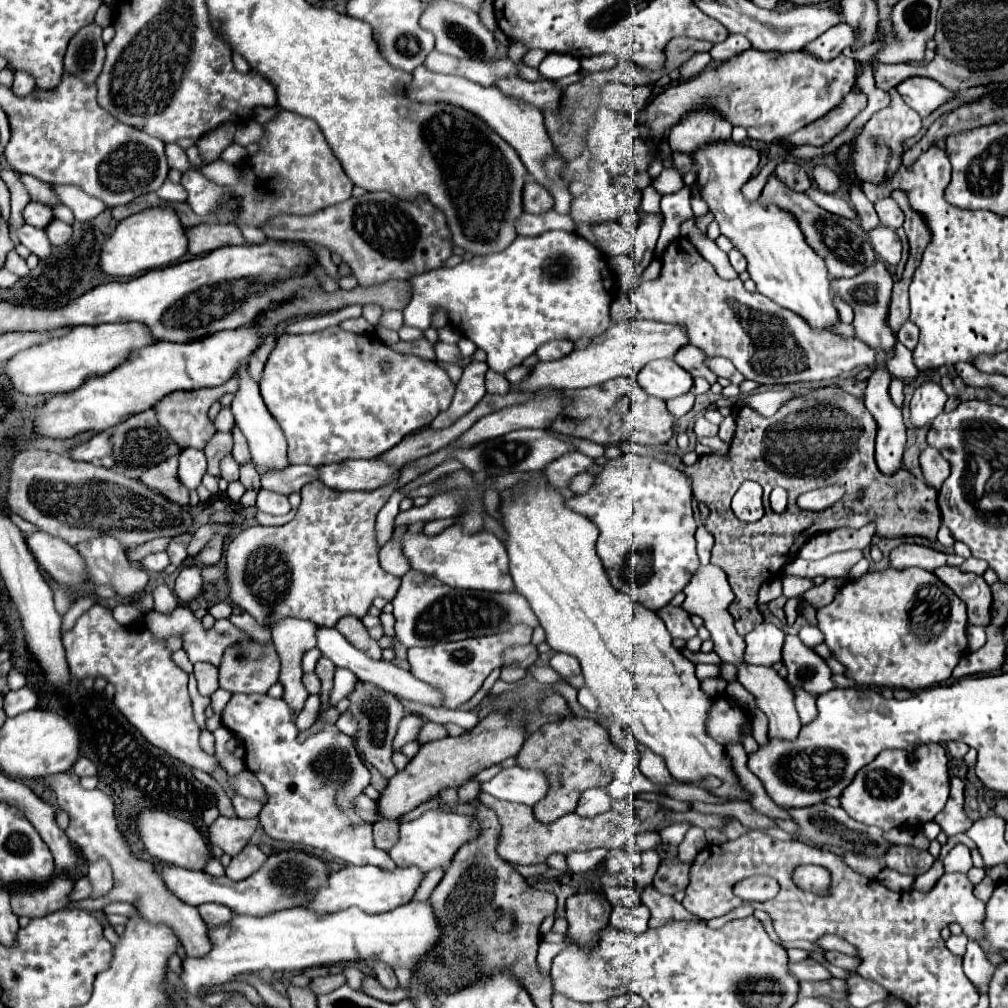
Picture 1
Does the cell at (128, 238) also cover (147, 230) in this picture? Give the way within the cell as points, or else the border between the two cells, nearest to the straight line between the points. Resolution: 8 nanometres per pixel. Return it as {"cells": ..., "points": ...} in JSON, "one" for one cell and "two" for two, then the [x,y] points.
{"cells":"one","points":[[138,236]]}

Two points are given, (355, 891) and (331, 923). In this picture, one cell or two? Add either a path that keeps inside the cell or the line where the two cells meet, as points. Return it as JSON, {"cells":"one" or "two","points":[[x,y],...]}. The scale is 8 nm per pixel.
{"cells":"two","points":[[305,907],[321,915],[346,910],[346,908],[351,907],[359,908],[368,914],[383,914],[413,901]]}

